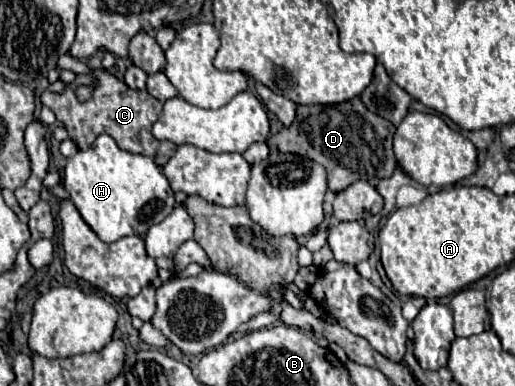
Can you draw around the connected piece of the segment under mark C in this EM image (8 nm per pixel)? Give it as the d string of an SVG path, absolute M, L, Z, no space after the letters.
M95 69L93 75L97 77L99 85L93 89L91 99L87 99L87 101L77 99L77 93L75 93L77 87L91 85L89 75L77 75L77 79L67 85L65 93L57 95L57 93L45 91L41 95L43 105L47 105L55 113L55 117L63 123L69 137L77 143L79 149L89 149L99 135L107 133L117 141L117 145L121 149L125 149L129 153L141 153L141 155L153 159L159 167L163 167L177 149L177 145L173 145L171 141L159 141L151 133L151 125L157 121L163 105L155 97L151 97L147 91L127 89L127 85L123 81L119 81L117 77L109 75L103 69Z

